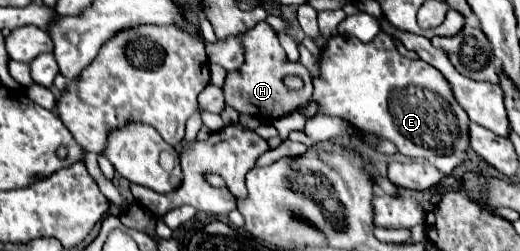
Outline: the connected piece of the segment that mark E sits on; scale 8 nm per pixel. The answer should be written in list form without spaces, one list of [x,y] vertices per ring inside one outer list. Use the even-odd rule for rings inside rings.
[[[383,32],[367,44],[351,36],[331,36],[321,52],[319,76],[313,78],[313,98],[297,110],[305,110],[311,102],[317,104],[317,114],[339,116],[379,134],[411,158],[433,160],[469,150],[469,118],[453,98],[449,82],[427,62],[401,56]]]

